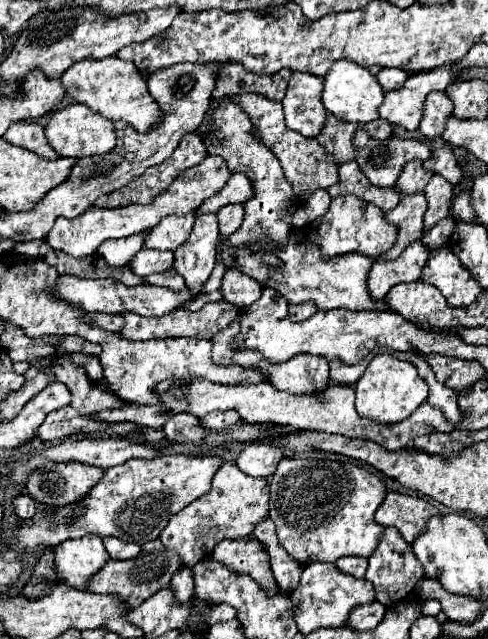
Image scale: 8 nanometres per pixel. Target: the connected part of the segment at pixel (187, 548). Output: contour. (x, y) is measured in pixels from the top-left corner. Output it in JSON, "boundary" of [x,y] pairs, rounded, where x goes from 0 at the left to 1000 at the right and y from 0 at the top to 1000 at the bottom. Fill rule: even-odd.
{"boundary":[[[459,726],[447,736],[447,745],[439,745],[430,773],[385,789],[373,804],[357,804],[332,829],[328,845],[340,858],[361,861],[373,870],[377,886],[398,886],[414,873],[430,870],[439,854],[459,842],[496,842],[516,836],[520,826],[549,811],[549,782],[553,761],[545,748],[516,748],[484,726]]]}

